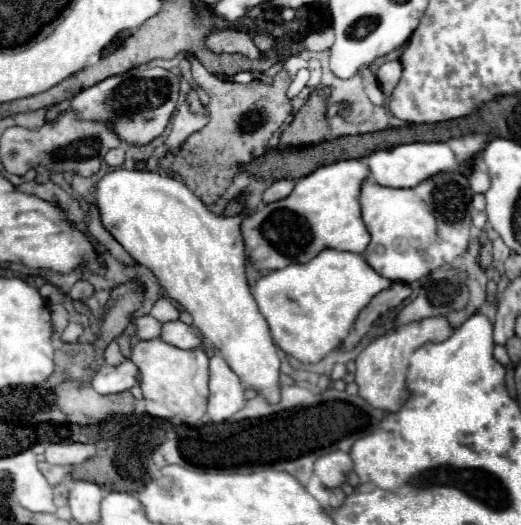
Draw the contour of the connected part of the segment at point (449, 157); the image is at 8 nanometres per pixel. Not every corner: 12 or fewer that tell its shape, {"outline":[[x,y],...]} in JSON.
{"outline":[[447,142],[401,144],[367,158],[371,180],[413,188],[455,170]]}

